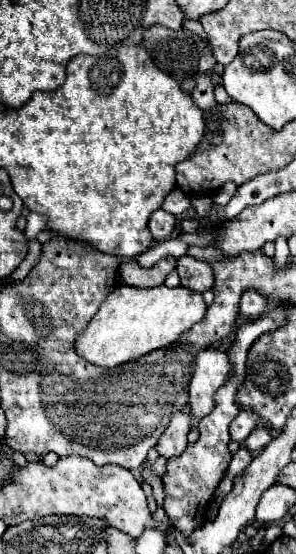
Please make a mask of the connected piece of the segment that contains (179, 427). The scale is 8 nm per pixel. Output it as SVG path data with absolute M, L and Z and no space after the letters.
M177 412L171 418L167 430L163 432L163 436L159 438L159 442L155 446L159 456L169 460L169 458L183 454L183 450L187 448L187 434L189 434L189 428L191 428L189 422L191 422L191 416L185 414L185 412Z

